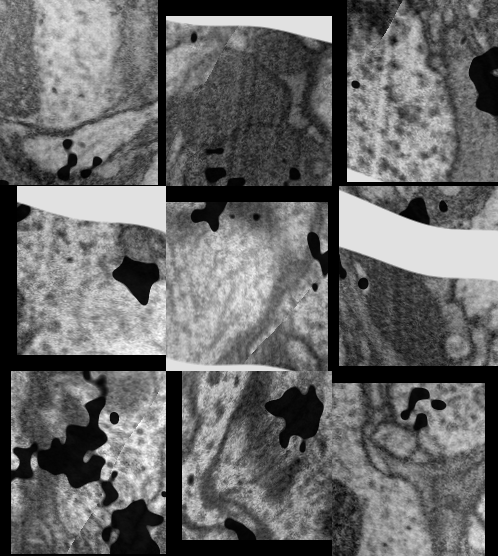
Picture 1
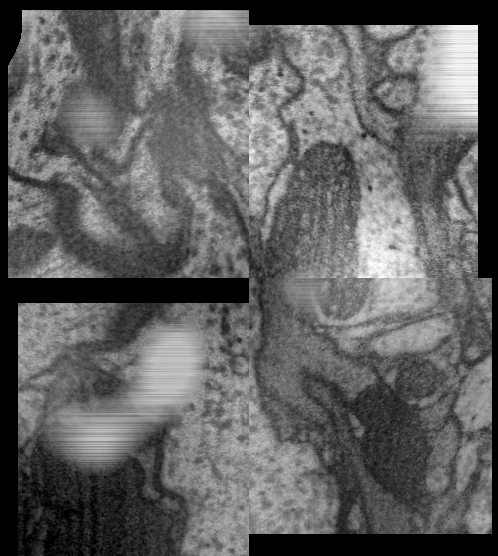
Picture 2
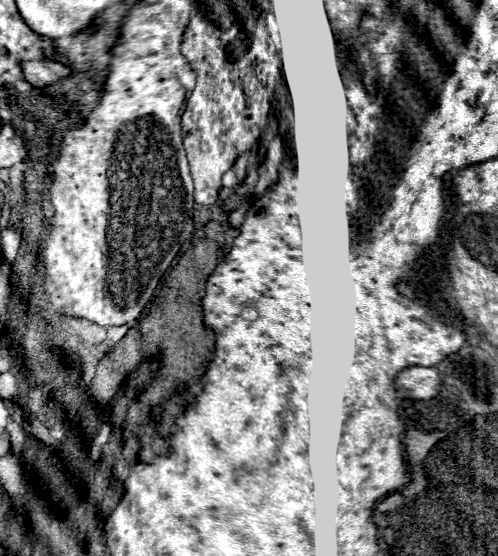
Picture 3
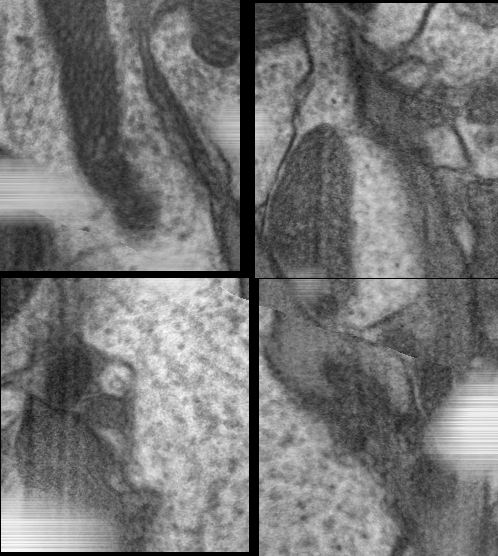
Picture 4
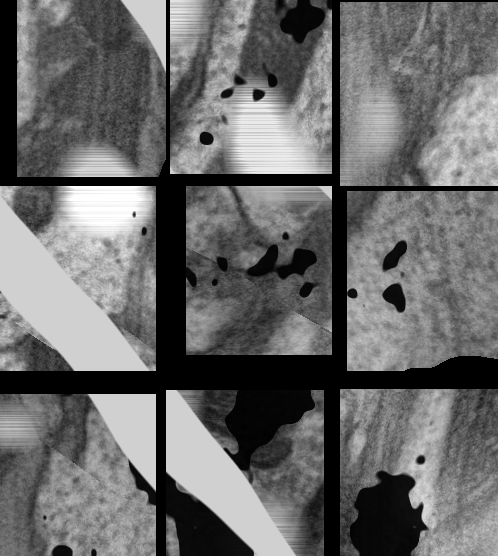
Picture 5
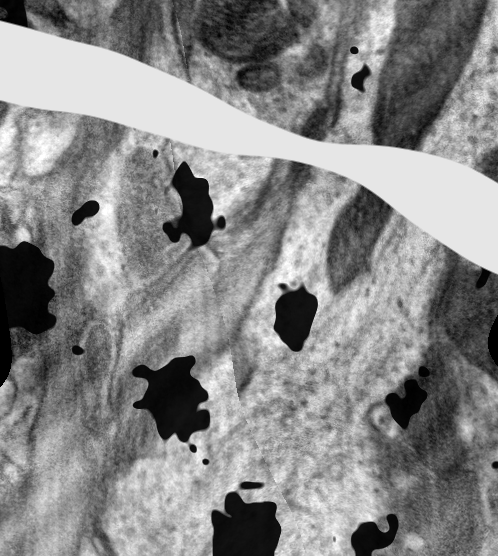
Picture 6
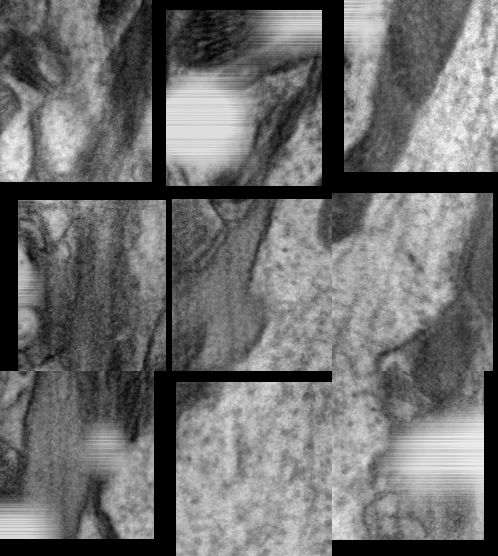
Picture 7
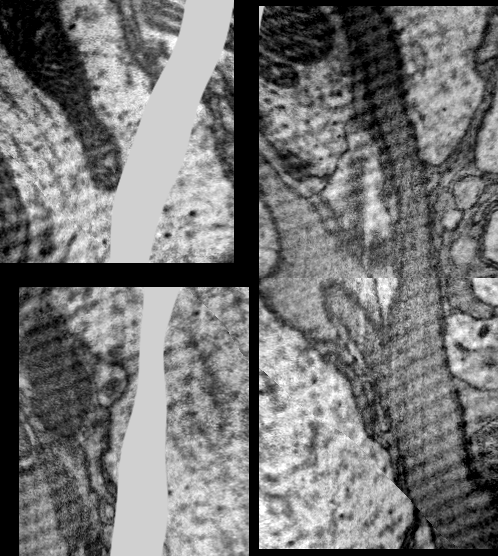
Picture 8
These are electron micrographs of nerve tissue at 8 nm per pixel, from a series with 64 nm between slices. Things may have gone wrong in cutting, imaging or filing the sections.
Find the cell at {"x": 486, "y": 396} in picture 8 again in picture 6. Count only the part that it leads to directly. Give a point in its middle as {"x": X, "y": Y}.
{"x": 15, "y": 446}

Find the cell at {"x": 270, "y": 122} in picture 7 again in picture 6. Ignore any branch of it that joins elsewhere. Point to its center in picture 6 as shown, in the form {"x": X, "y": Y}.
{"x": 284, "y": 166}

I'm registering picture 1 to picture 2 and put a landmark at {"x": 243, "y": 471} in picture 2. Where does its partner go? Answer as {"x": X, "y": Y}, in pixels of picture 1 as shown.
{"x": 81, "y": 263}

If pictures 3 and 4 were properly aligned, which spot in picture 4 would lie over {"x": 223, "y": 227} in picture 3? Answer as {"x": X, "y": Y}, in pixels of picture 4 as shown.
{"x": 226, "y": 219}

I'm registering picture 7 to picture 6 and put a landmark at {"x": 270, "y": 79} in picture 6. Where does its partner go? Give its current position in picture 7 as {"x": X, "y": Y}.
{"x": 252, "y": 75}

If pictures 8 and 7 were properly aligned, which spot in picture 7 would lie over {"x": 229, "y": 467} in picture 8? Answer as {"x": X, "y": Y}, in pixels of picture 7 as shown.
{"x": 326, "y": 455}

